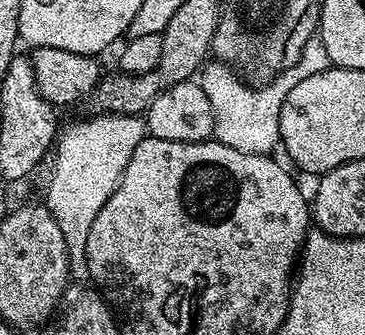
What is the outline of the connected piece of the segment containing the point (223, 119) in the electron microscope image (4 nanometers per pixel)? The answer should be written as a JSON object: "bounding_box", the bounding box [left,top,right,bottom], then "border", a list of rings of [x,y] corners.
{"bounding_box":[201,36,332,154],"border":[[[318,36],[305,43],[305,51],[301,51],[301,59],[284,73],[278,73],[271,81],[256,87],[241,79],[230,65],[222,63],[204,64],[201,70],[201,84],[212,104],[213,119],[215,120],[214,140],[233,147],[233,151],[246,153],[270,154],[271,148],[280,144],[279,116],[285,103],[285,95],[301,83],[301,79],[309,79],[309,75],[317,75],[321,71],[332,68],[329,51],[319,42]]]}

